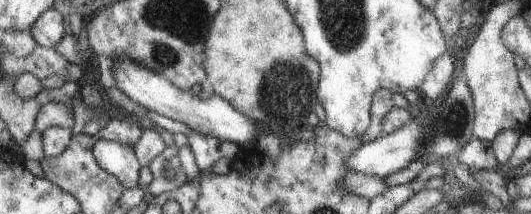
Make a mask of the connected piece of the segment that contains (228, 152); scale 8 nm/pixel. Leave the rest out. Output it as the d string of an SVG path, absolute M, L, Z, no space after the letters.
M193 130L189 131L186 137L199 172L211 170L214 163L223 157L231 161L239 148L233 143L221 141L213 136L201 135Z

